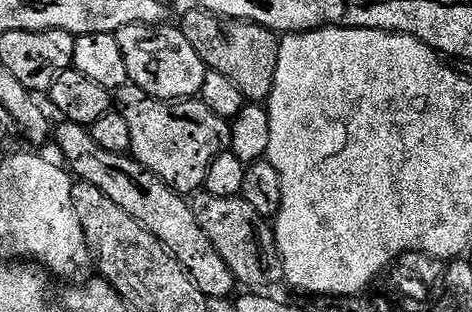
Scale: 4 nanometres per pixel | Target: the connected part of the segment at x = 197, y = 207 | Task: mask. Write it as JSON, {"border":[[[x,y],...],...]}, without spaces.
{"border":[[[200,192],[191,199],[190,205],[198,224],[202,224],[202,232],[206,232],[218,256],[226,260],[226,268],[230,268],[241,287],[264,288],[260,286],[276,286],[285,281],[284,265],[273,227],[261,214],[254,212],[250,204],[246,204],[244,197],[227,198]]]}

